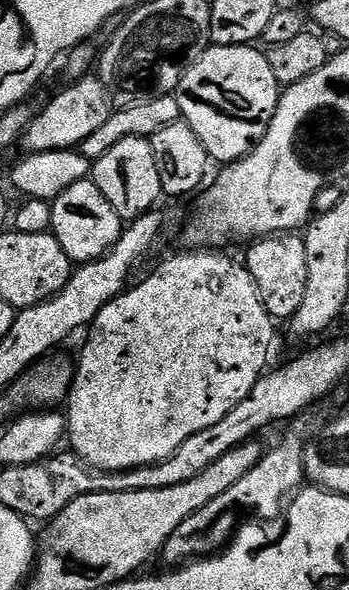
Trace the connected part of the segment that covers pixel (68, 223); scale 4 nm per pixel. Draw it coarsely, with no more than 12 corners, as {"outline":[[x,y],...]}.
{"outline":[[91,178],[51,201],[51,233],[77,265],[118,242],[119,214]]}

